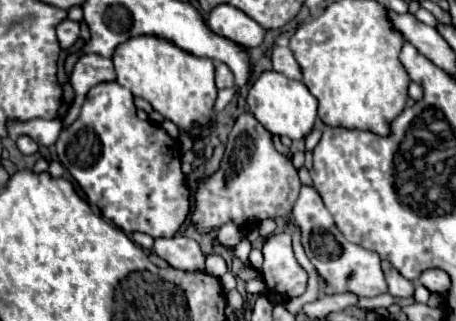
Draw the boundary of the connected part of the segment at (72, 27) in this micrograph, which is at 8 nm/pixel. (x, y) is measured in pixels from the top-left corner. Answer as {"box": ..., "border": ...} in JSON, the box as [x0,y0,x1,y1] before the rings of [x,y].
{"box":[56,19,80,49],"border":[[[64,19],[58,23],[56,27],[58,31],[58,41],[60,41],[60,47],[62,49],[68,49],[74,45],[74,41],[78,39],[80,35],[80,25],[76,21],[70,21],[70,19]]]}

